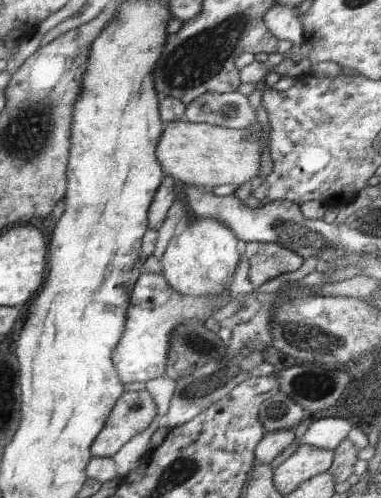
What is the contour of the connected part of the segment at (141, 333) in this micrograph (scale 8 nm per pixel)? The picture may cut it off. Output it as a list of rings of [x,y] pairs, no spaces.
[[[140,273],[133,289],[130,291],[129,307],[125,311],[126,323],[123,327],[123,333],[117,341],[117,345],[111,351],[111,362],[117,368],[119,380],[123,383],[146,382],[163,375],[165,361],[167,361],[167,343],[169,343],[169,335],[175,329],[175,325],[185,323],[185,321],[203,321],[209,324],[210,315],[213,315],[219,307],[223,307],[227,303],[227,295],[229,295],[227,287],[214,294],[207,294],[207,296],[183,295],[173,290],[161,273]]]

